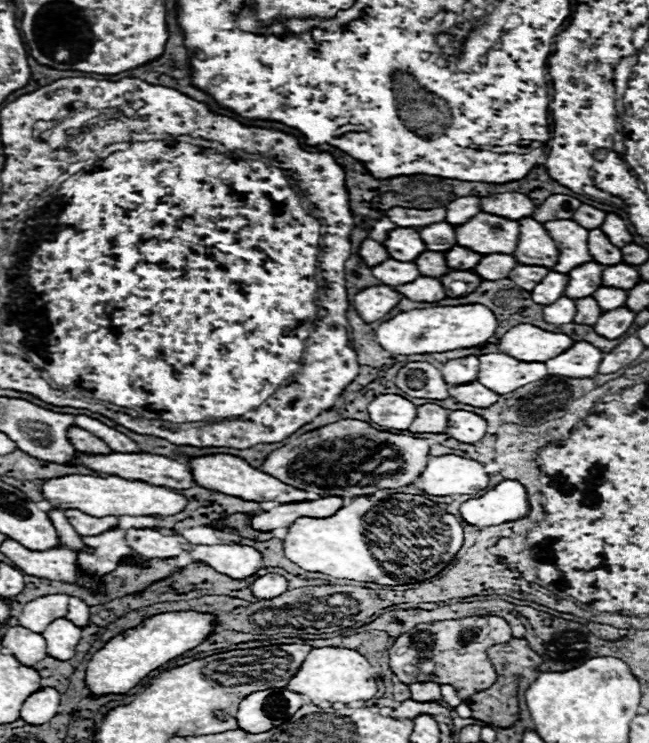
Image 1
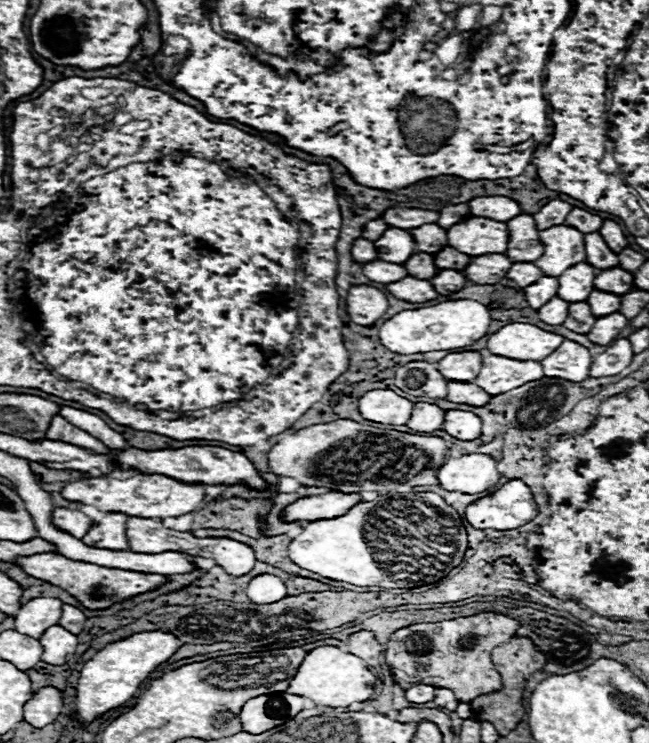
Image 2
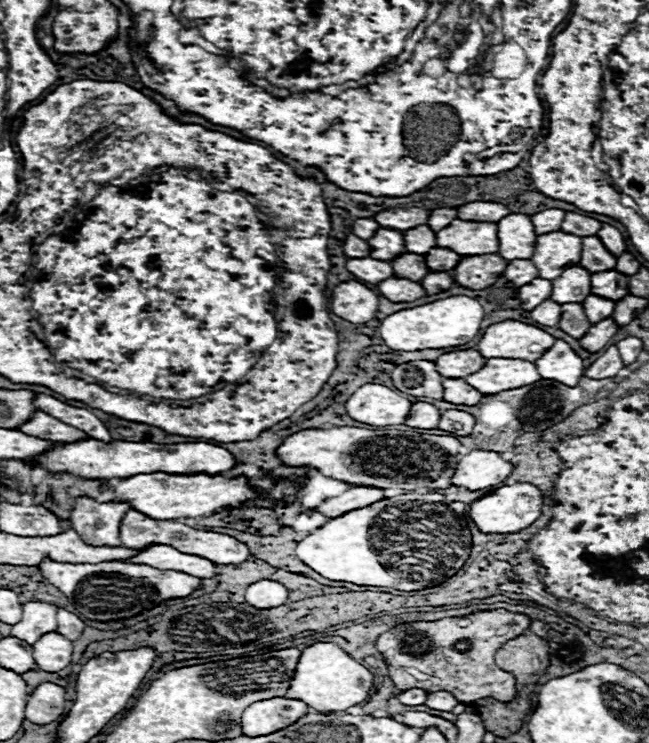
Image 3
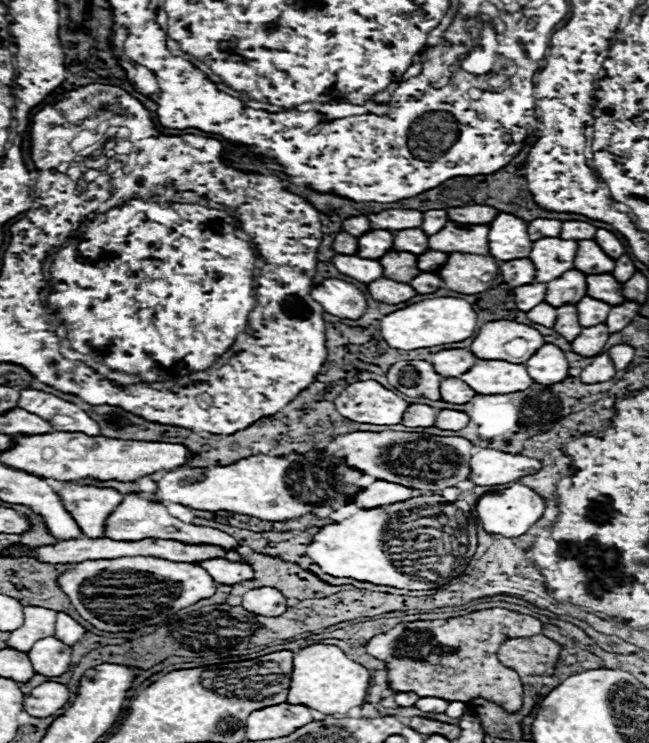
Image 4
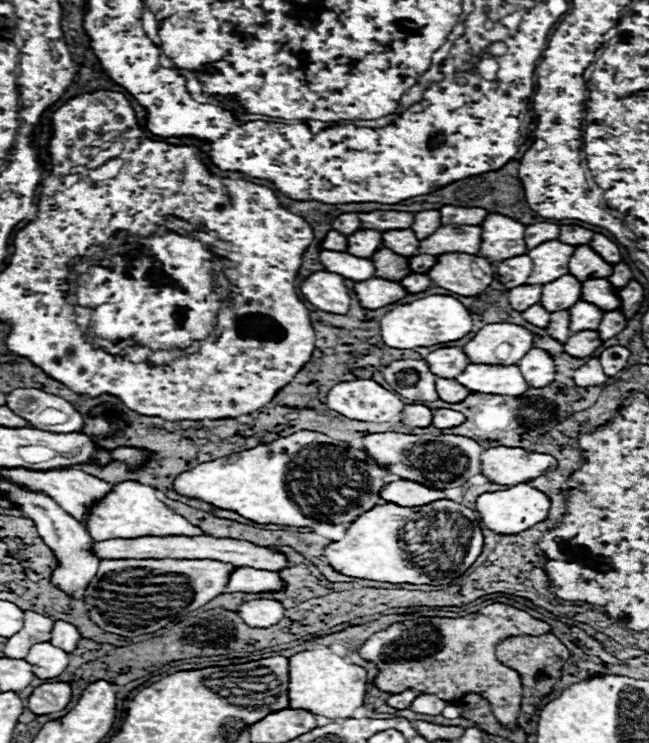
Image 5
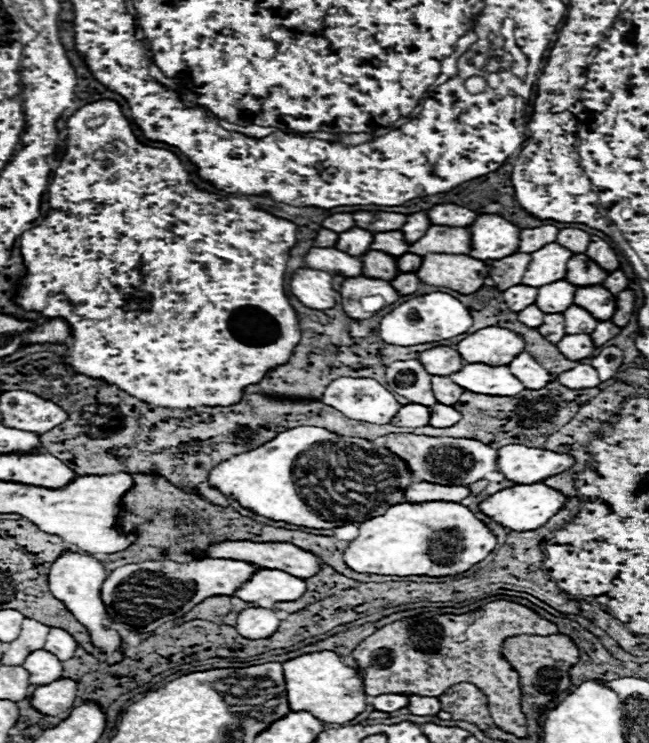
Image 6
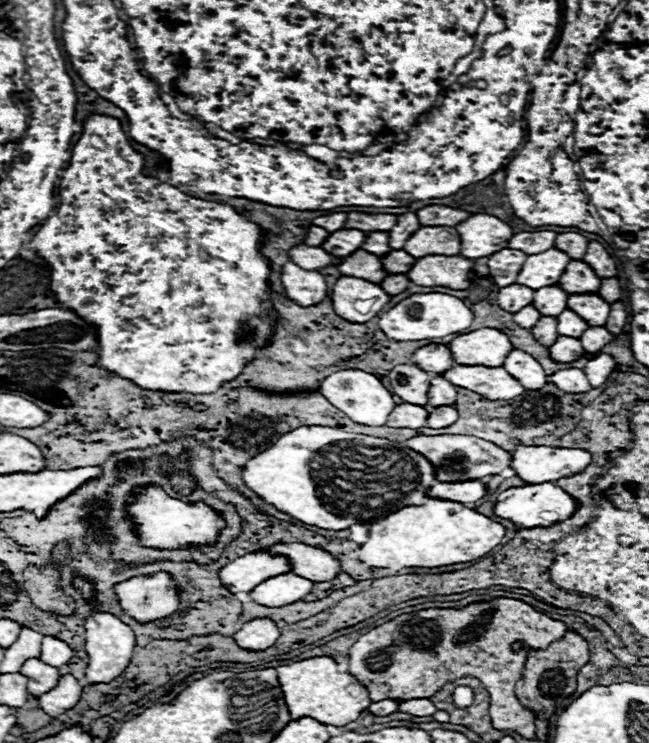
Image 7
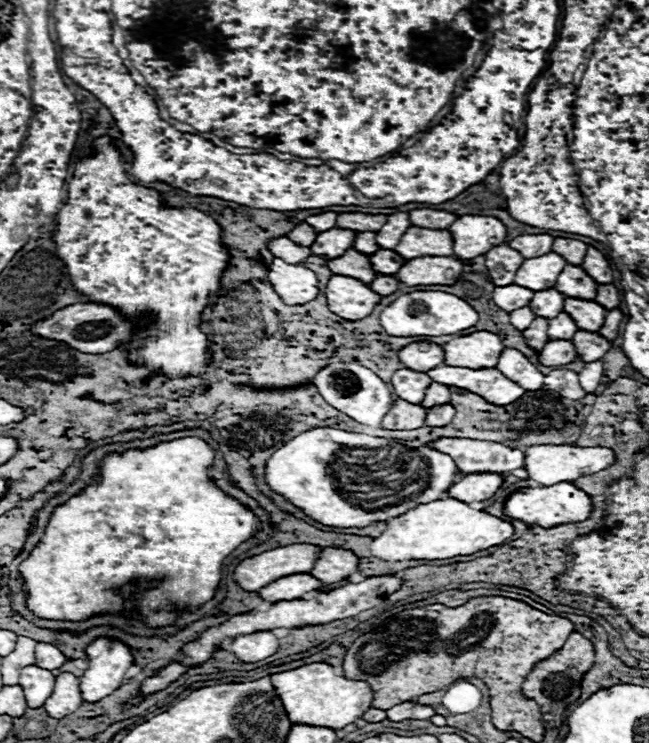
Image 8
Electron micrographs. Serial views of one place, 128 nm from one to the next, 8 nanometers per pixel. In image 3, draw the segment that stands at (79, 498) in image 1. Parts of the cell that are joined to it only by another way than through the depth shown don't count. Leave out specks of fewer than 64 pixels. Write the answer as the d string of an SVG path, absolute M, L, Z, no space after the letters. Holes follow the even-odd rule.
M138 474L130 478L122 478L116 486L110 486L106 480L100 486L102 490L110 490L114 500L128 502L134 510L154 518L154 520L174 520L174 518L194 518L206 516L216 508L224 508L230 504L238 504L246 498L252 498L254 492L246 484L246 476L224 480L222 476L206 476L206 474Z

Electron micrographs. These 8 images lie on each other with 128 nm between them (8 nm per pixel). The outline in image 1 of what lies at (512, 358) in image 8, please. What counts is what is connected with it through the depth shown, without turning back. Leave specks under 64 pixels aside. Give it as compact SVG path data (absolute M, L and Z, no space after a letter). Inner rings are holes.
M576 342L568 352L546 362L546 368L552 376L568 378L592 378L598 374L598 364L602 362L604 352L590 342Z

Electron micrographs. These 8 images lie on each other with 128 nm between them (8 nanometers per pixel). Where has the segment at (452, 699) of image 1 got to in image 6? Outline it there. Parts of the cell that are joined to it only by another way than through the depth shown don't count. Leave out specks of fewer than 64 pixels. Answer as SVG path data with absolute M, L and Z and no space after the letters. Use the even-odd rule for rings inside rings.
M410 696L408 710L416 716L436 716L440 708L440 700L432 696Z

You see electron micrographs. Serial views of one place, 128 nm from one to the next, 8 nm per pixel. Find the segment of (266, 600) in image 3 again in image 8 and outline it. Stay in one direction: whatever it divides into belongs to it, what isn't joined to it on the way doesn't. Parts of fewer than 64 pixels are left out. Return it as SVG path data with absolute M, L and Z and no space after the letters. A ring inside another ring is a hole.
M252 632L248 636L236 636L230 650L244 662L256 662L278 650L278 638L272 632Z

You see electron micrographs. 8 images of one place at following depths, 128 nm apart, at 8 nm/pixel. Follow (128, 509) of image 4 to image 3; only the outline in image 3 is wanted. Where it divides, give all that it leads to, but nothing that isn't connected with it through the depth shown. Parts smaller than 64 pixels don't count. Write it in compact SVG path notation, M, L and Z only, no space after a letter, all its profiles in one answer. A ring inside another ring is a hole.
M132 508L126 512L124 520L122 520L122 528L120 528L120 540L126 548L148 548L148 546L172 546L178 552L184 554L196 554L202 558L208 558L210 562L218 564L218 566L230 566L230 564L242 564L248 556L250 550L246 544L238 542L236 538L228 536L228 534L218 534L218 532L206 532L206 530L196 530L190 528L186 524L174 522L174 520L152 520L148 516L144 516L142 512L134 512Z

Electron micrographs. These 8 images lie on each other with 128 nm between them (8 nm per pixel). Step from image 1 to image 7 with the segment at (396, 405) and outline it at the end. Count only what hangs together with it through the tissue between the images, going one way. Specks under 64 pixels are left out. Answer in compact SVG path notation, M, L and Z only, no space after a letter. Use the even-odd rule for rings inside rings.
M340 370L330 374L322 386L320 386L322 396L326 396L326 400L330 400L332 406L336 406L340 412L344 412L350 420L358 422L358 424L366 424L366 426L384 426L390 412L394 410L394 400L392 394L384 388L384 384L362 370Z

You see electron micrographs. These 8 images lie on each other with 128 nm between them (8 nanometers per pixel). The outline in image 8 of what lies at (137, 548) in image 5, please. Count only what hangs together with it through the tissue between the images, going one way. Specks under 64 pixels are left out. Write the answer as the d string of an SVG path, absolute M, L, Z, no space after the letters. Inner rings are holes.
M322 548L310 574L318 576L322 584L334 584L348 578L352 572L356 572L356 568L358 568L358 558L350 550Z

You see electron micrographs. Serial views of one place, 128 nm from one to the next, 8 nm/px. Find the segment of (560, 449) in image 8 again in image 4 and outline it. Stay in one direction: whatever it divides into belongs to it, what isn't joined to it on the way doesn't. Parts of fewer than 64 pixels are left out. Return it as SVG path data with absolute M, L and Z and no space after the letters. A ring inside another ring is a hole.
M476 448L476 452L470 456L470 468L472 472L468 480L472 480L476 486L496 486L518 480L524 474L534 474L538 468L542 468L542 464L520 454Z

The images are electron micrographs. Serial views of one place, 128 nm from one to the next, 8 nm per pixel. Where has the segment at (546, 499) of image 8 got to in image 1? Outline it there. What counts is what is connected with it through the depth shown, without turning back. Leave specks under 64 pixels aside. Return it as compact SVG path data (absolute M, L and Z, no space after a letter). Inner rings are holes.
M502 480L486 494L470 498L460 506L462 518L472 526L496 526L526 516L526 488L518 480Z

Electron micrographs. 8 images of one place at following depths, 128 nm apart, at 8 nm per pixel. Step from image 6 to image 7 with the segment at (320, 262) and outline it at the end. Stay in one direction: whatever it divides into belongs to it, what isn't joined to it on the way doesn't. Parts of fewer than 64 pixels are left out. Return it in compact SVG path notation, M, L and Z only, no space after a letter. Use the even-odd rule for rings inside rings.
M294 246L290 250L290 258L294 264L298 264L304 270L320 270L326 266L340 266L342 260L338 260L336 256L330 256L328 252L322 252L322 248L316 246Z

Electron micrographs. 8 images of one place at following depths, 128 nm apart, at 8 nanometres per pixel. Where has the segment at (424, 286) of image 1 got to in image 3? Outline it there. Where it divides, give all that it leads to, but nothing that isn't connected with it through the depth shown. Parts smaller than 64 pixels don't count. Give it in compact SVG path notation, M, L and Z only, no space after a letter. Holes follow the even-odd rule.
M388 278L386 282L378 284L378 290L392 302L414 302L426 296L426 290L422 288L420 282L412 284L406 278Z

